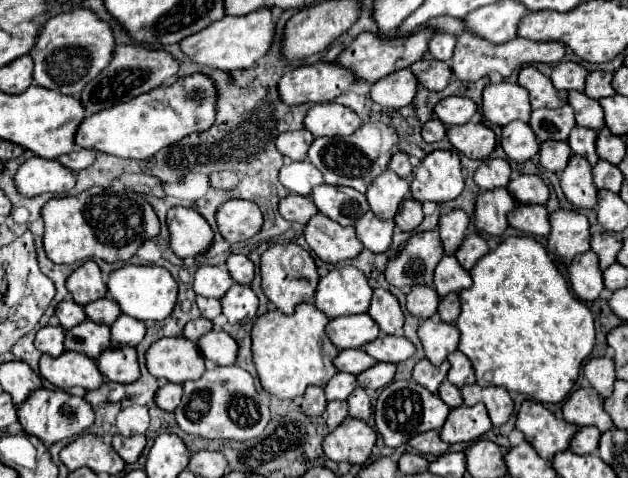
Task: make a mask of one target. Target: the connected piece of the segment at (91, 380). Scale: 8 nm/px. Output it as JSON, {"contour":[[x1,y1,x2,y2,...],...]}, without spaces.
{"contour":[[63,352,57,358,43,354,39,360,39,374,63,390,73,386,95,390,103,384,103,376,97,370,95,360,85,358,85,354,77,352]]}

